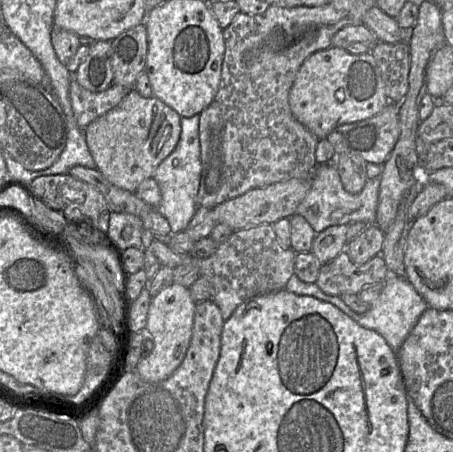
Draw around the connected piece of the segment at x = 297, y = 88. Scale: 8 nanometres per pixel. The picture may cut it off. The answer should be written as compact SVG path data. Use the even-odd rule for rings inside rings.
M332 46L311 54L303 62L289 91L292 115L319 140L326 139L340 125L373 117L388 103L385 85L371 52L355 55Z

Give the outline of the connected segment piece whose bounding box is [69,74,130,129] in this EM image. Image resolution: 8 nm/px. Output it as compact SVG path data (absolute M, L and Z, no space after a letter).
M72 74L69 99L78 126L85 129L91 122L116 107L129 92L129 88L112 84L101 92L82 87Z

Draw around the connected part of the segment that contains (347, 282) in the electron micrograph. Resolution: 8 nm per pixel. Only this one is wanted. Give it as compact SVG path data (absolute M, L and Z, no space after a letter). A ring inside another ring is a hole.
M346 251L321 265L317 286L327 295L358 294L364 287L384 282L389 271L382 255L376 255L362 265L355 265Z

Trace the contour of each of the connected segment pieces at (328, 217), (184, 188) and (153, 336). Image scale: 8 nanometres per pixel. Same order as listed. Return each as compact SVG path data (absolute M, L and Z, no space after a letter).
M334 162L318 164L312 172L311 187L295 213L303 216L316 234L330 226L355 222L373 225L376 221L379 187L380 175L373 179L368 178L359 194L350 194L344 189Z
M199 114L189 118L181 117L180 123L181 133L177 145L152 175L159 185L162 197L157 210L168 221L172 235L184 231L197 210L197 194L201 175Z
M171 283L152 298L146 323L153 348L137 365L140 378L147 383L160 383L168 379L181 365L192 337L196 302L188 288Z

